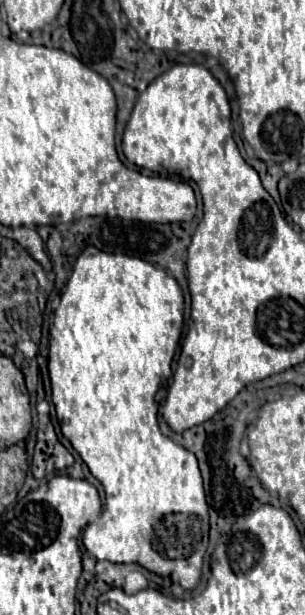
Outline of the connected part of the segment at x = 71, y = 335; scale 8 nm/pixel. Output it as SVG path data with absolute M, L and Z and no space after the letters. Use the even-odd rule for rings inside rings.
M86 247L82 251L82 255L78 257L72 277L68 279L68 285L62 293L62 301L54 313L54 325L50 329L50 355L48 355L48 371L50 371L50 381L52 381L52 401L56 405L56 413L60 419L60 427L64 437L72 443L72 447L80 453L80 457L84 459L84 463L88 465L90 473L104 485L104 500L102 510L96 521L92 521L82 535L82 543L86 547L88 553L92 553L96 559L106 559L112 563L138 563L142 567L146 567L152 573L158 573L162 577L170 575L172 569L172 577L184 587L184 589L192 589L198 585L198 579L202 575L202 561L204 561L204 553L208 547L208 529L210 529L210 515L208 515L208 503L206 503L206 495L204 495L204 487L202 487L202 475L198 469L198 461L196 455L190 453L188 449L184 449L182 445L174 443L170 437L162 435L160 427L158 427L158 405L160 399L166 397L166 389L168 389L168 379L172 375L172 359L182 335L182 325L184 325L184 297L182 297L182 289L176 283L176 279L148 263L142 261L138 257L128 257L128 255L116 255L116 253L104 253L96 247Z

